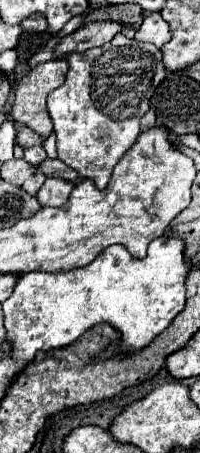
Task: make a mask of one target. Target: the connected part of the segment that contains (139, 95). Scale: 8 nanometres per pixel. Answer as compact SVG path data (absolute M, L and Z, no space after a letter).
M119 34L101 48L83 54L69 54L65 84L47 98L47 110L55 124L59 160L81 176L105 188L115 164L127 154L139 136L139 120L149 110L149 100L159 82L167 76L161 50L149 42L137 42Z

